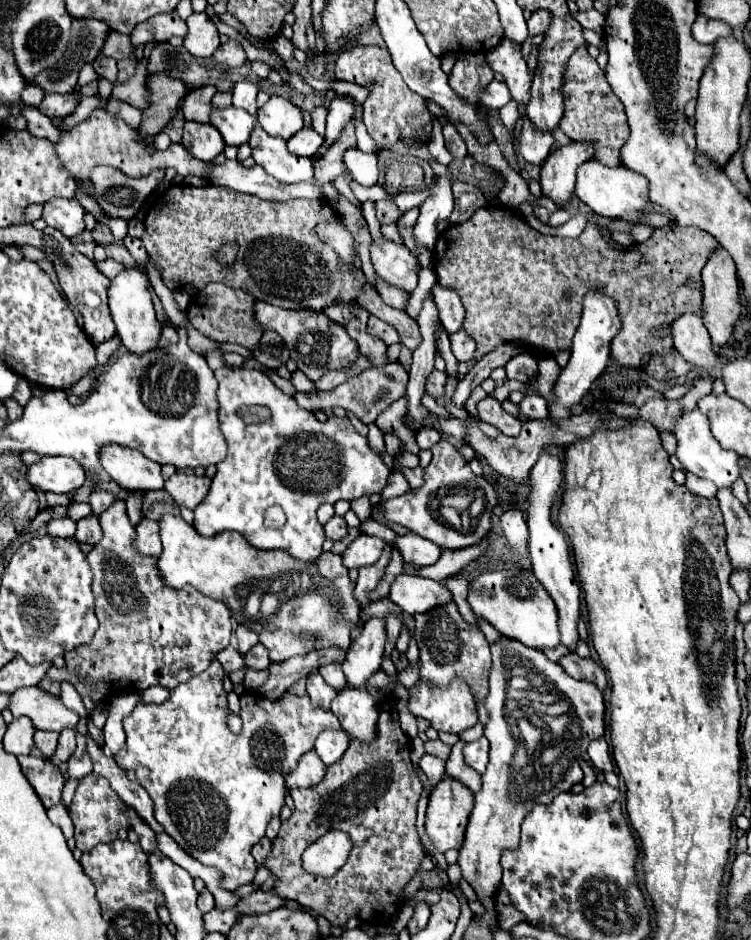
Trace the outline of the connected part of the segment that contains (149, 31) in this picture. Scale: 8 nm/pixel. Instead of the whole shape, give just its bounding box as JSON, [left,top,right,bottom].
[130,12,188,46]

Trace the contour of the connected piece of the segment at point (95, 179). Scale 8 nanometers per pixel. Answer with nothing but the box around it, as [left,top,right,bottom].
[90,166,164,220]

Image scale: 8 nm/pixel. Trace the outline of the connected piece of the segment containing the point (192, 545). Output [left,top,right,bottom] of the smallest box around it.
[158,516,360,662]

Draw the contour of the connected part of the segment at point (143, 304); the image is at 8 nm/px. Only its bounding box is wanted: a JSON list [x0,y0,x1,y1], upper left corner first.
[108,268,162,354]

